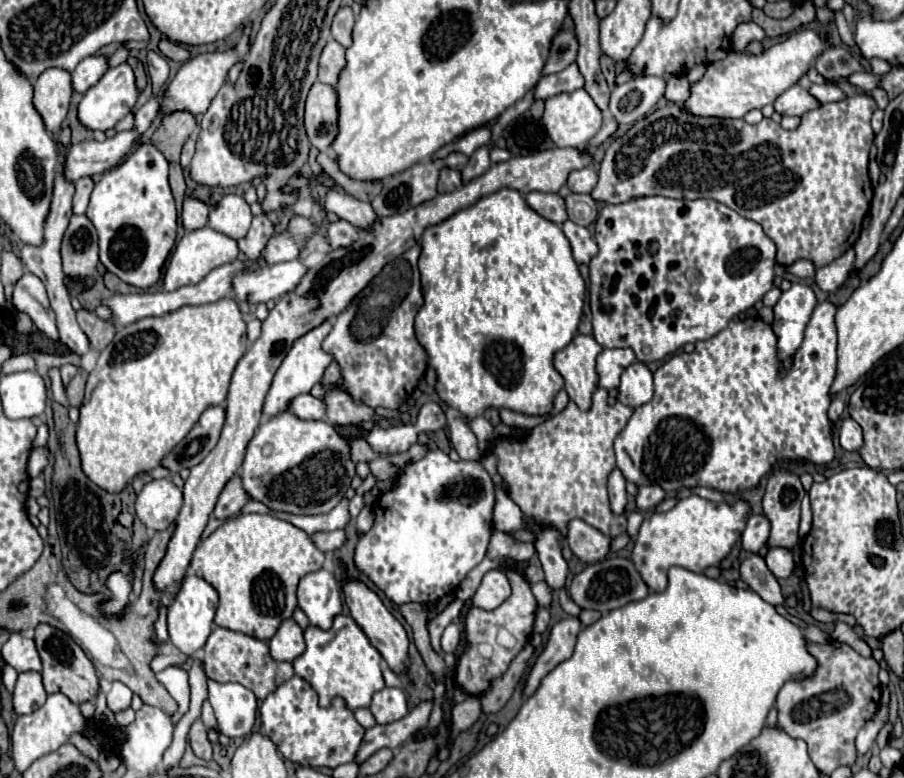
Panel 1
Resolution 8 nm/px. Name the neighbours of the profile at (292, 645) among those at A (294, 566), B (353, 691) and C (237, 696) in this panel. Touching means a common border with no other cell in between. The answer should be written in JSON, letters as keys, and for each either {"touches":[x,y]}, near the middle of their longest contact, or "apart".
{"A":{"touches":[279,626]},"B":{"touches":[305,647]},"C":"apart"}

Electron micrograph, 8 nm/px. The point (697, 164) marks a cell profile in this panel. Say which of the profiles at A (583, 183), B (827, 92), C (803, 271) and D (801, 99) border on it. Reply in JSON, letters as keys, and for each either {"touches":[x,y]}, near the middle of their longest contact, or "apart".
{"A":{"touches":[597,180]},"B":{"touches":[835,102]},"C":{"touches":[802,259]},"D":{"touches":[811,111]}}

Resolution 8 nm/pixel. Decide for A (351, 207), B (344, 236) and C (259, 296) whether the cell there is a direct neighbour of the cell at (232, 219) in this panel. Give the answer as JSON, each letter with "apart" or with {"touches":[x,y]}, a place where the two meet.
{"A":"apart","B":"apart","C":"apart"}

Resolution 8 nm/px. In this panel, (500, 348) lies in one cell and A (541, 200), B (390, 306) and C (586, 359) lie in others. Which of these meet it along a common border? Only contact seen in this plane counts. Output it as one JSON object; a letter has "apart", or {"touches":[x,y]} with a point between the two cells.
{"A":{"touches":[539,213]},"B":{"touches":[420,307]},"C":{"touches":[553,363]}}

